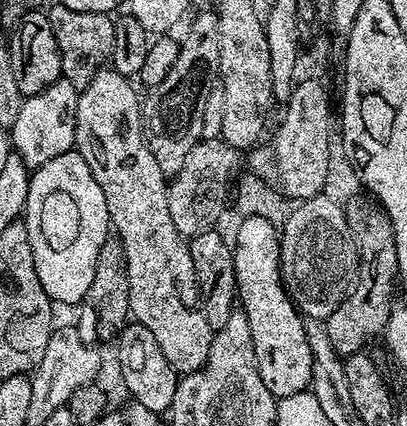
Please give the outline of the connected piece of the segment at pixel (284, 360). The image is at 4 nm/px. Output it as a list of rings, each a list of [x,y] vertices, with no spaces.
[[[247,215],[238,223],[233,246],[237,303],[249,321],[249,333],[253,333],[253,353],[257,357],[261,381],[265,381],[265,389],[269,389],[269,393],[273,393],[276,400],[308,390],[313,373],[313,355],[310,353],[309,342],[305,335],[303,323],[305,319],[283,285],[283,272],[279,265],[280,238],[280,228],[274,222],[265,217]]]

